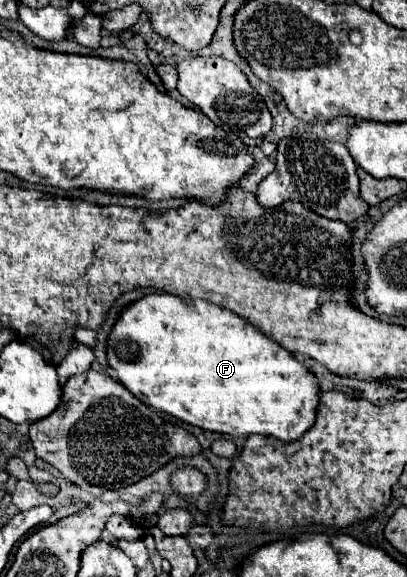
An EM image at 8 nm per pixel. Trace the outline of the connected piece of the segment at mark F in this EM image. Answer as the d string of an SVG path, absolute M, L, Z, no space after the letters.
M172 294L142 296L118 314L106 340L106 356L108 366L118 374L118 382L140 402L202 430L230 436L268 434L294 440L312 426L316 414L320 390L308 366L300 364L252 324L240 320L240 316L206 300L196 300L194 304Z

